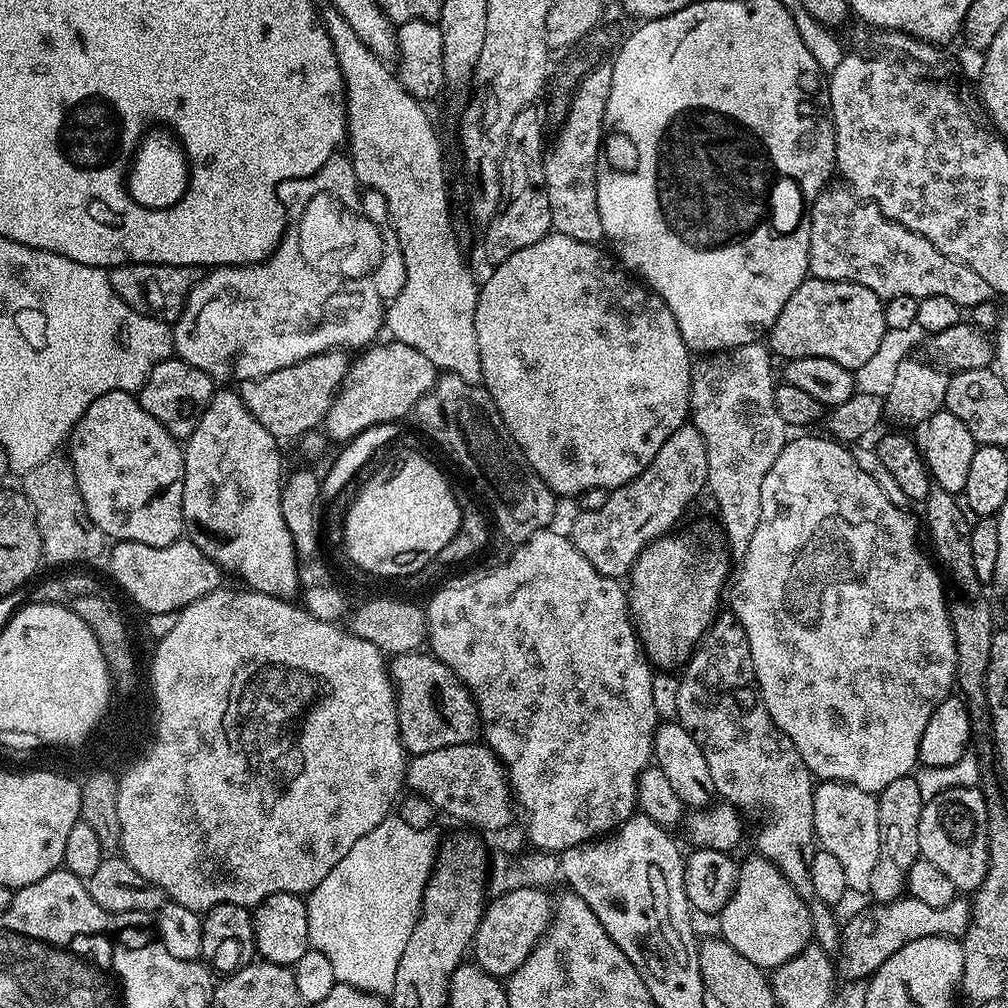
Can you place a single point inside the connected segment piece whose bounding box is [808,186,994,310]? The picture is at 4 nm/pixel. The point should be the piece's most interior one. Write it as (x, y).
(878, 253)

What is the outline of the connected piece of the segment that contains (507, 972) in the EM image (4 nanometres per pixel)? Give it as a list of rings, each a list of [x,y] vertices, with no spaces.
[[[540,886],[509,888],[493,904],[491,901],[485,907],[470,952],[474,963],[486,970],[486,974],[497,978],[512,976],[514,970],[518,970],[518,966],[530,958],[540,939],[548,933],[548,927],[552,925],[554,900],[544,892],[547,891]]]

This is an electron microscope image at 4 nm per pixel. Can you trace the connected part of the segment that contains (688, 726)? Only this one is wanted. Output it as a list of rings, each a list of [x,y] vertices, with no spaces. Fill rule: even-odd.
[[[724,611],[713,620],[683,669],[684,677],[676,692],[675,715],[679,724],[696,739],[702,754],[706,754],[706,766],[710,766],[710,778],[714,778],[717,797],[741,810],[760,808],[764,821],[756,832],[755,851],[778,866],[780,873],[799,890],[800,895],[808,898],[812,896],[810,862],[818,851],[812,797],[814,777],[806,762],[802,762],[802,754],[798,754],[794,742],[790,742],[782,730],[778,730],[774,718],[770,718],[764,701],[760,699],[754,662],[750,658],[750,642],[746,642],[746,630],[742,630],[742,622],[731,611]]]

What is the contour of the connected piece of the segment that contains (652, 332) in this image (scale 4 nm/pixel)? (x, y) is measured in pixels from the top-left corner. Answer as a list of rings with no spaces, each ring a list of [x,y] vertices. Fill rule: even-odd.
[[[553,230],[534,242],[534,246],[526,246],[526,250],[518,250],[518,254],[510,254],[506,262],[495,265],[488,281],[479,285],[476,297],[474,330],[478,338],[482,386],[490,394],[506,430],[510,430],[525,461],[539,474],[542,482],[546,482],[550,491],[560,498],[579,498],[588,490],[621,488],[638,478],[638,474],[642,474],[642,470],[646,470],[646,466],[654,462],[654,454],[662,450],[662,442],[666,442],[666,438],[670,438],[674,430],[681,428],[690,416],[694,356],[682,338],[682,330],[678,330],[674,314],[670,314],[670,306],[666,306],[666,302],[662,302],[662,298],[645,287],[639,279],[629,275],[602,249],[600,244],[578,242],[578,238],[566,238],[566,234]]]

